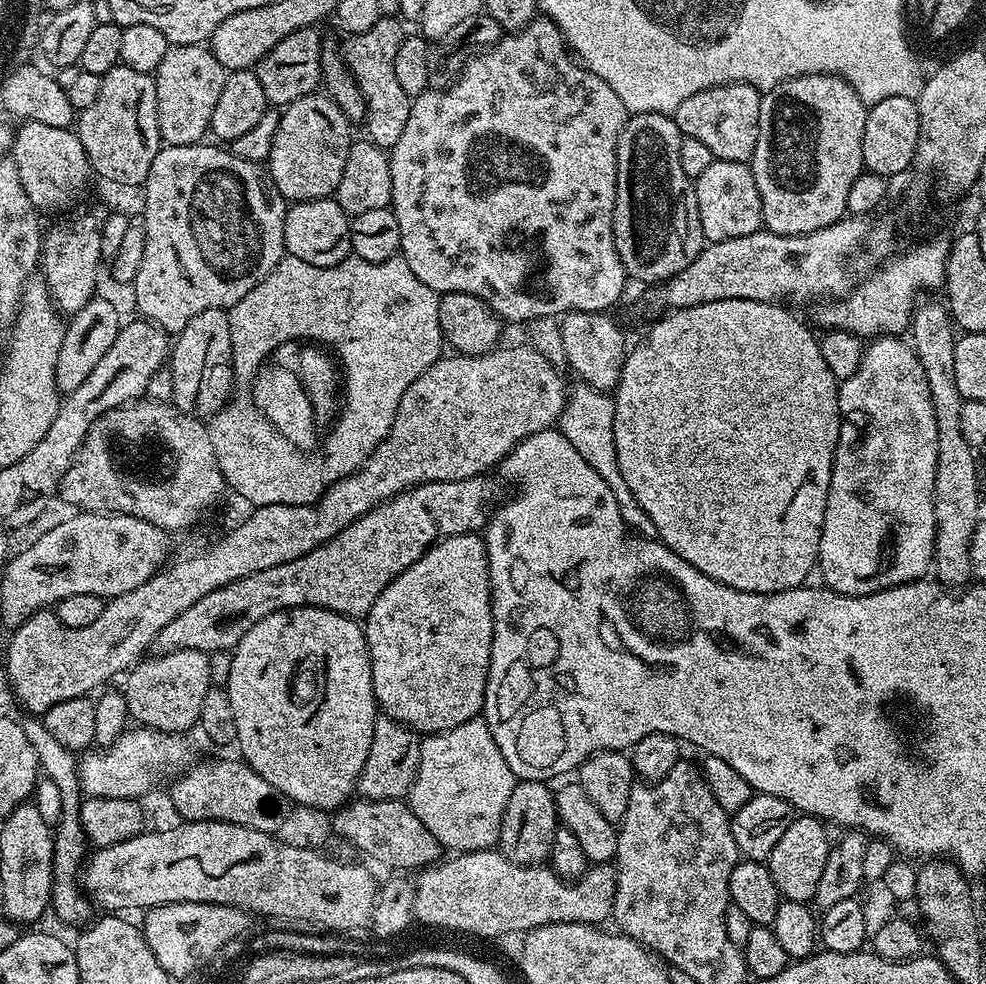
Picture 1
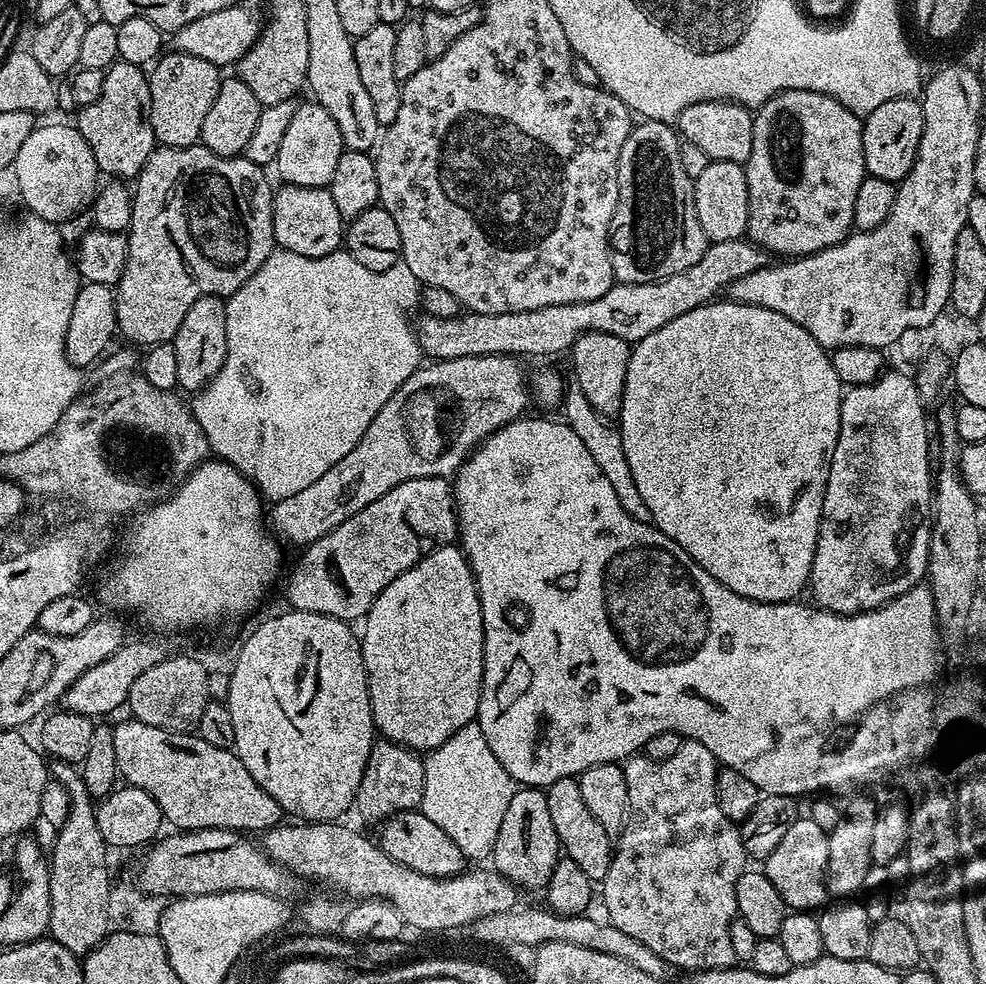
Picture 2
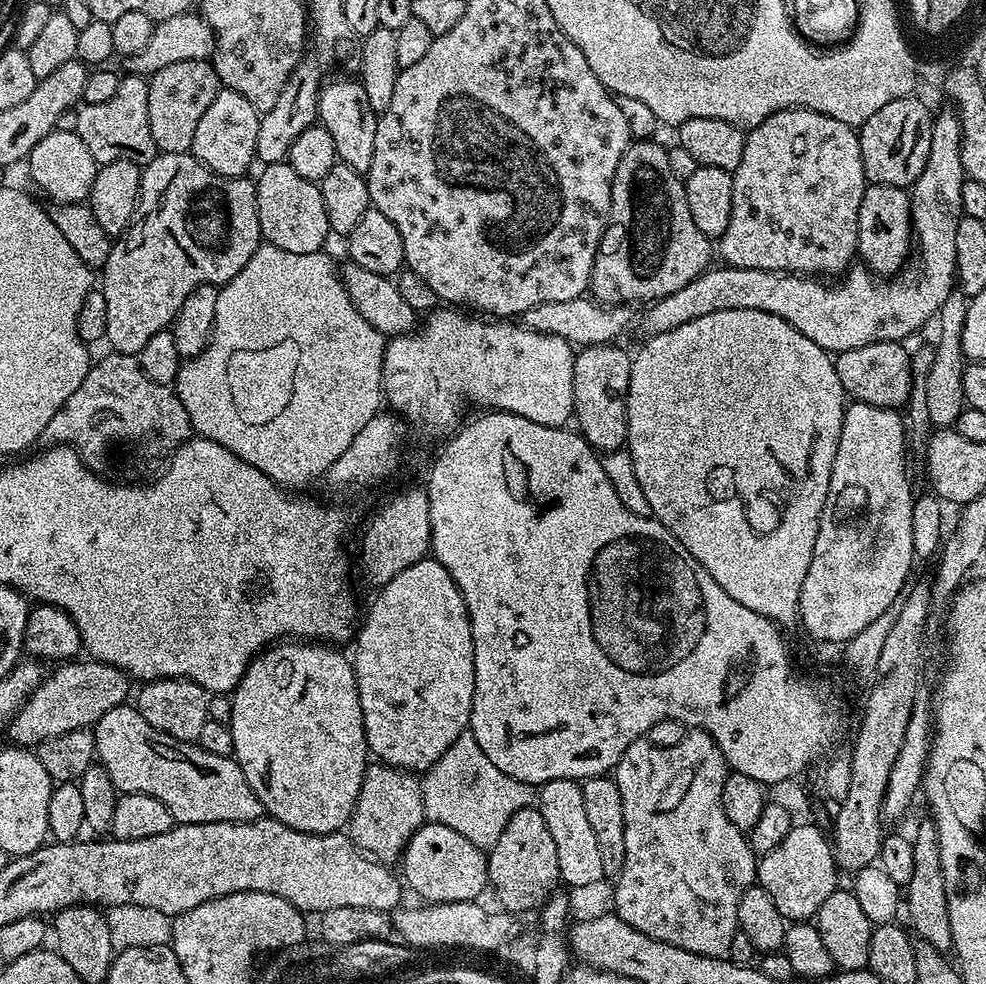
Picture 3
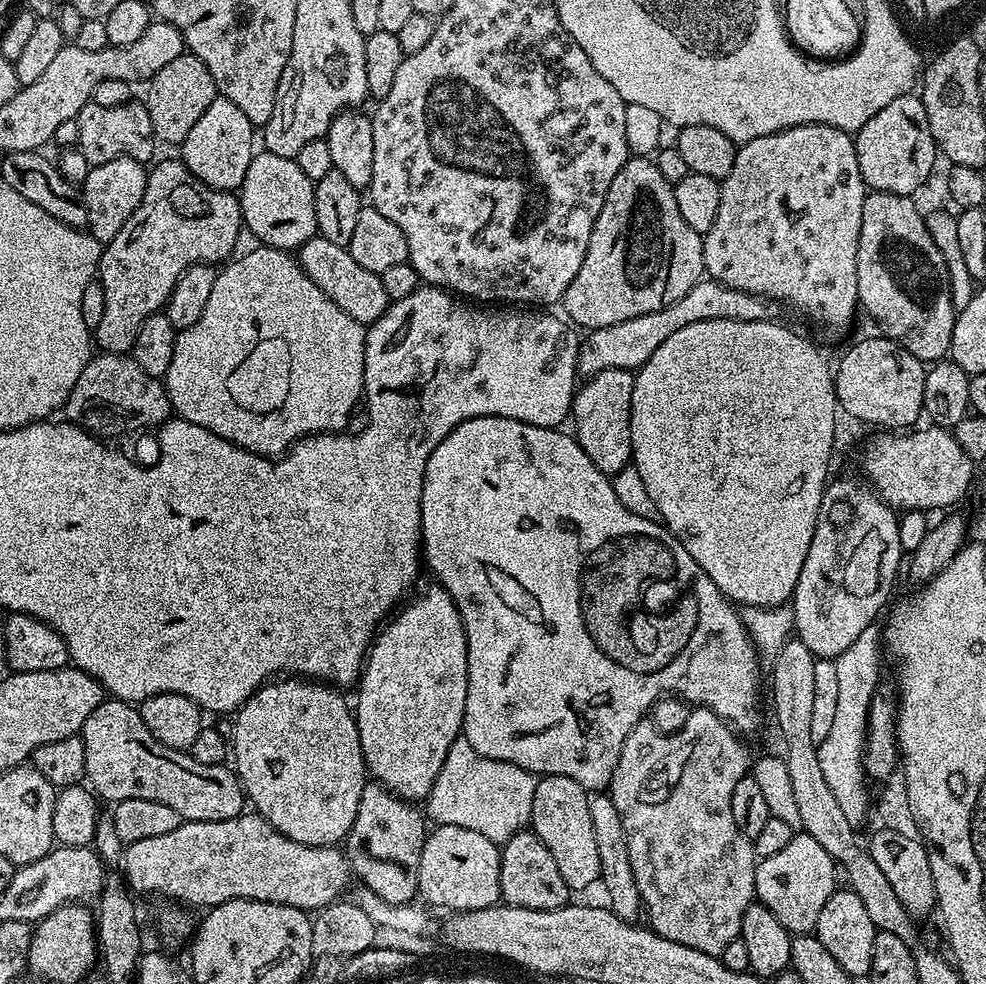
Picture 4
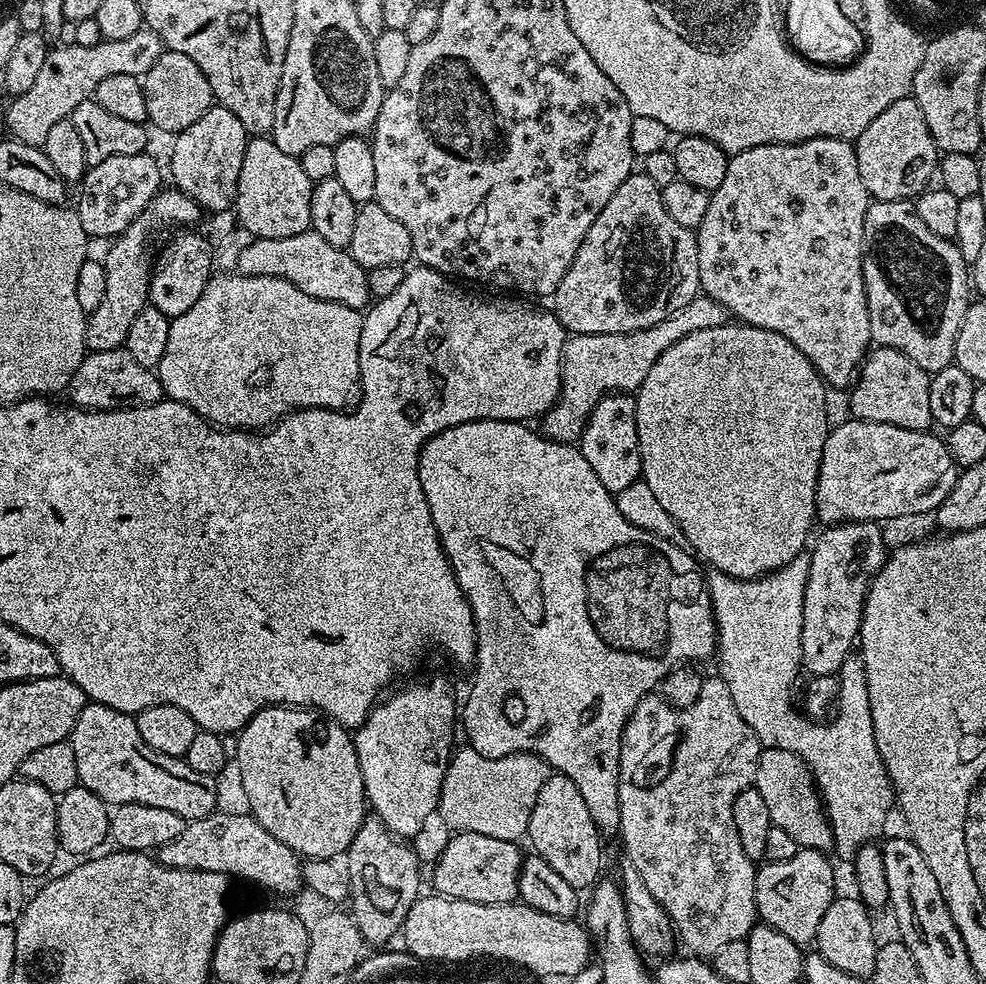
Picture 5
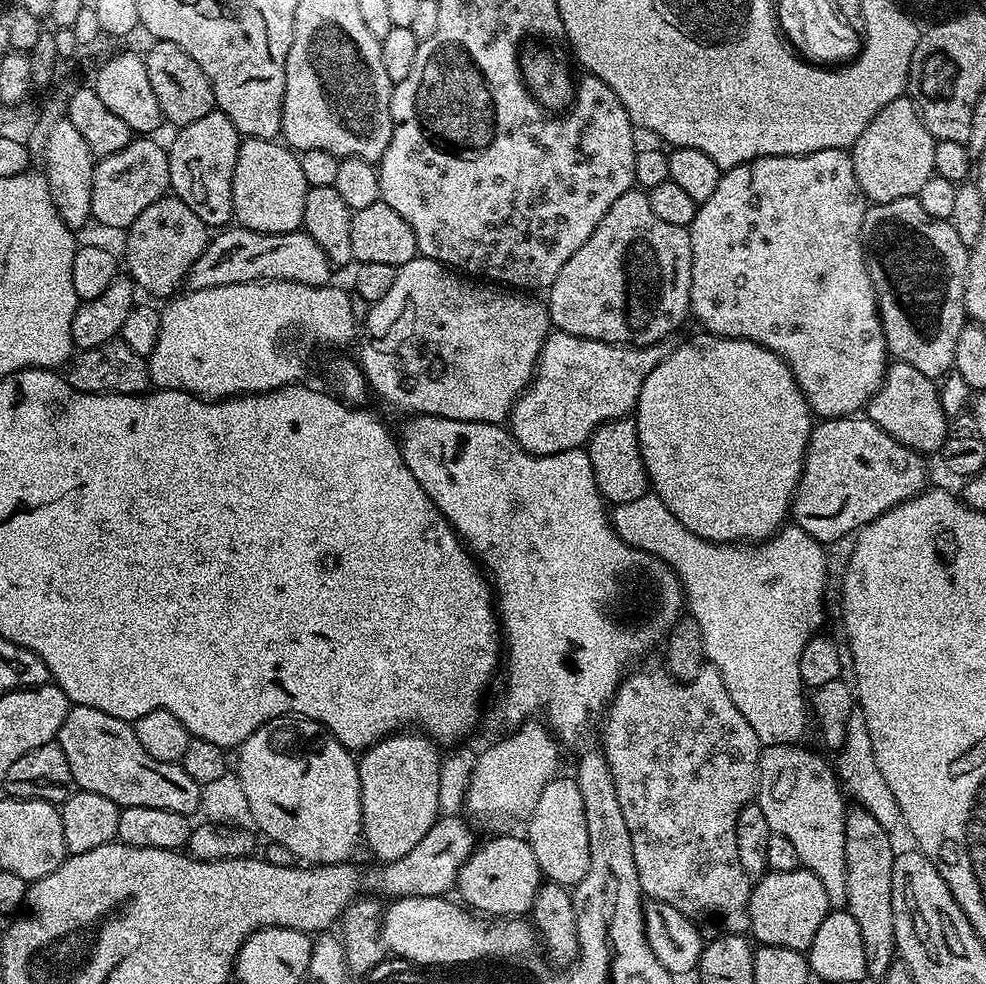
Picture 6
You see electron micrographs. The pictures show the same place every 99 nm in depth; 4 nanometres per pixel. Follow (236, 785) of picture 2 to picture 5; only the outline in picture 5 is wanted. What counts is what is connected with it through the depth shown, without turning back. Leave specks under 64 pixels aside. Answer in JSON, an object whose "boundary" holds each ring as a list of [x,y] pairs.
{"boundary":[[[91,702],[85,703],[82,714],[78,714],[78,722],[74,722],[74,730],[70,737],[74,750],[74,762],[78,762],[79,787],[98,794],[109,806],[117,804],[141,804],[142,806],[158,806],[161,810],[171,810],[183,820],[201,820],[217,811],[216,783],[206,774],[198,774],[179,756],[158,754],[158,750],[150,750],[146,746],[142,734],[138,734],[135,715],[114,710],[110,706],[102,706]]]}

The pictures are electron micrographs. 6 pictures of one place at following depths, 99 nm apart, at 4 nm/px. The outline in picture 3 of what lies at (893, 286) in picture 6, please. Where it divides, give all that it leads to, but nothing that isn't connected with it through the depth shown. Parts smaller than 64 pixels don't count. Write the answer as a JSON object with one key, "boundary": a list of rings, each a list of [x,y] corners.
{"boundary":[[[869,183],[862,194],[862,206],[858,206],[858,242],[856,250],[863,267],[869,272],[891,278],[908,263],[914,252],[914,233],[912,230],[912,197],[898,186]]]}

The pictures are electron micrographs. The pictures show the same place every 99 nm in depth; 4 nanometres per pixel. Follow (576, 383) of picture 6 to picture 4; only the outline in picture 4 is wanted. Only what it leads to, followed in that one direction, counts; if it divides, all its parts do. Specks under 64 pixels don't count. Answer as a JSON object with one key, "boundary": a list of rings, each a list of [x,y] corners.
{"boundary":[[[711,278],[698,281],[693,288],[678,302],[674,302],[668,308],[654,310],[654,314],[642,314],[642,318],[630,318],[626,322],[618,322],[618,326],[606,326],[605,328],[593,328],[581,339],[576,370],[581,377],[587,378],[598,374],[602,370],[614,370],[615,368],[627,368],[639,370],[682,326],[690,326],[690,322],[702,322],[703,320],[733,320],[734,322],[758,322],[759,320],[772,320],[782,311],[781,305],[775,300],[765,300],[763,296],[755,296],[746,290],[734,290],[722,282]]]}

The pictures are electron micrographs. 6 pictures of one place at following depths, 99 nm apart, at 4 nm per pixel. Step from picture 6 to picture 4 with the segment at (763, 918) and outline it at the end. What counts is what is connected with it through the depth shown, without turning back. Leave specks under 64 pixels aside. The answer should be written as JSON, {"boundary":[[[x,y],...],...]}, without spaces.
{"boundary":[[[793,834],[785,849],[757,863],[755,899],[764,904],[788,932],[815,933],[822,906],[826,906],[828,899],[838,891],[836,872],[836,861],[819,842],[803,834]]]}

